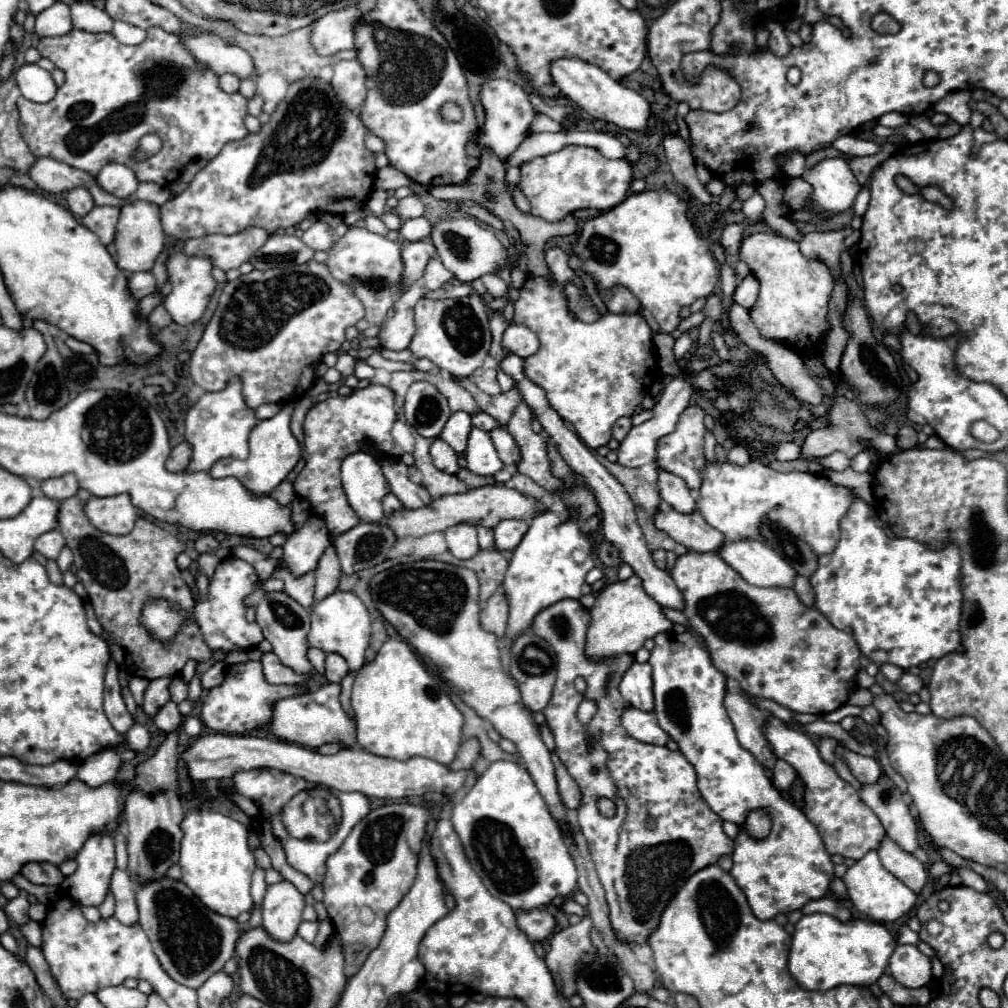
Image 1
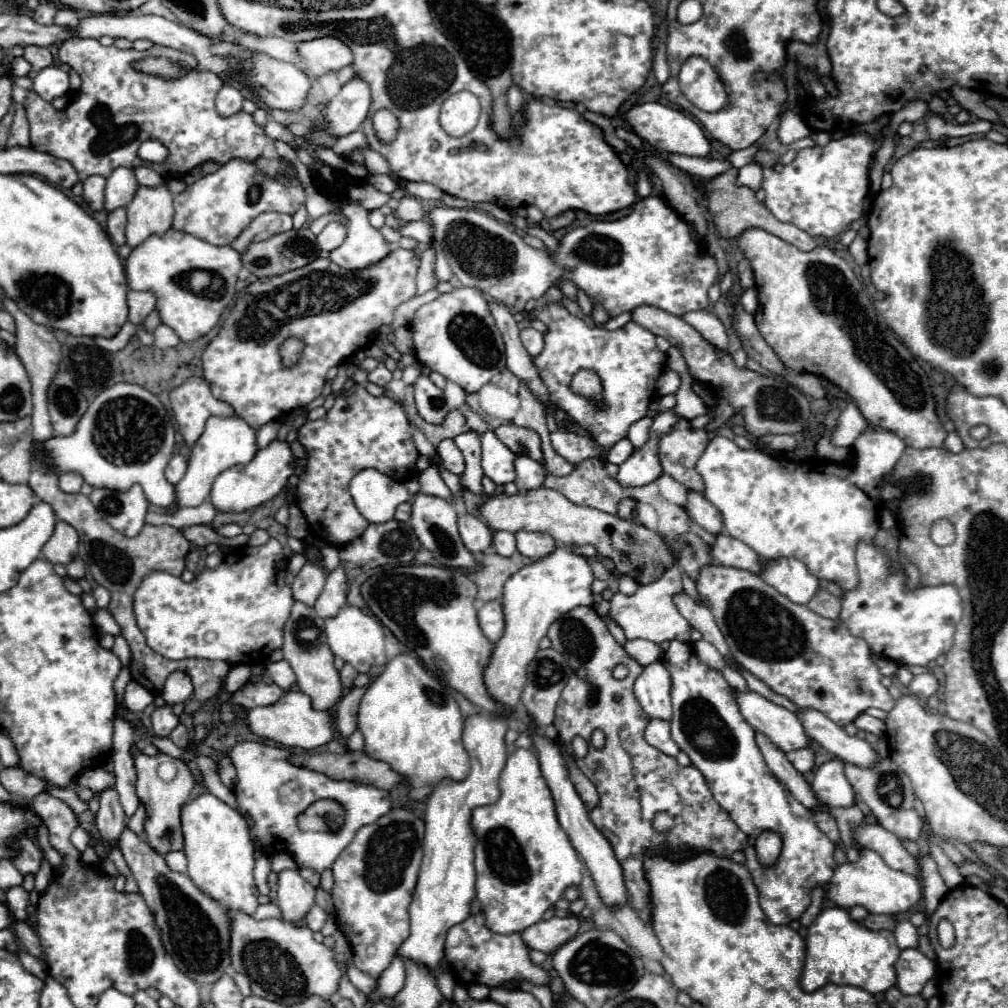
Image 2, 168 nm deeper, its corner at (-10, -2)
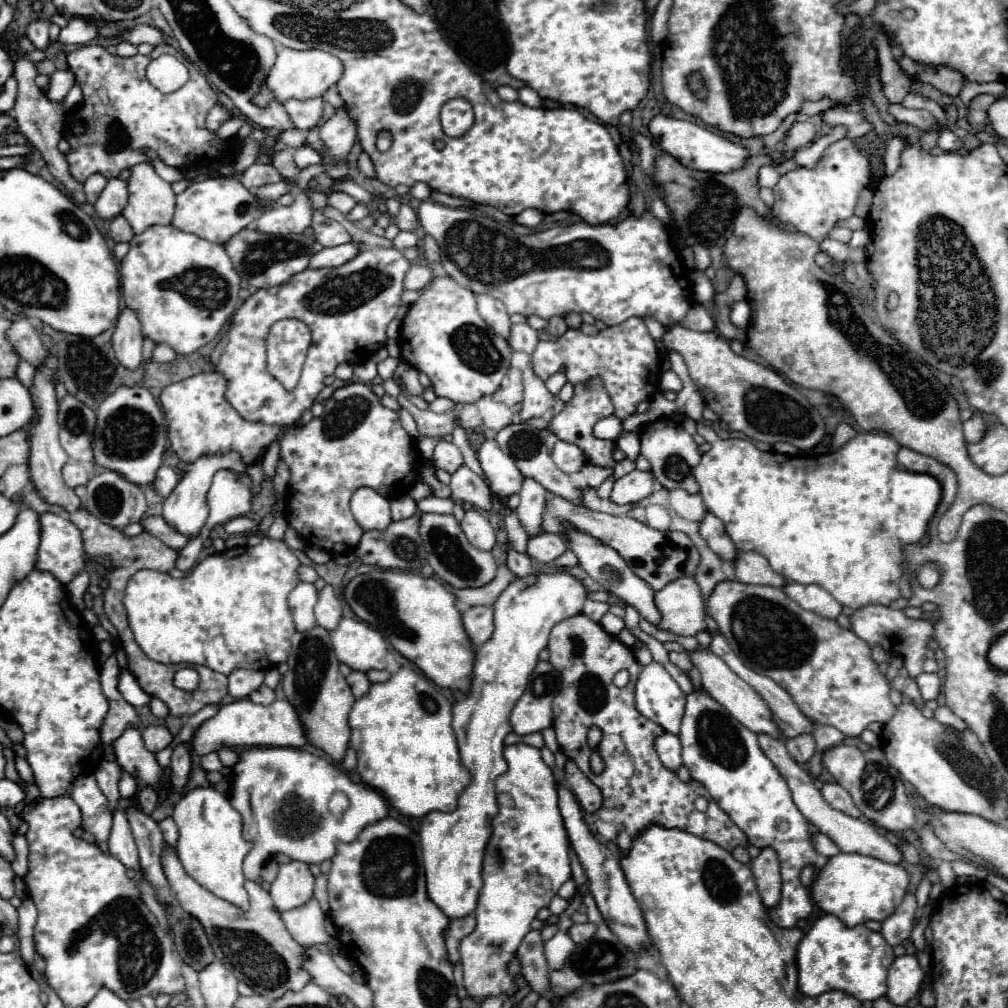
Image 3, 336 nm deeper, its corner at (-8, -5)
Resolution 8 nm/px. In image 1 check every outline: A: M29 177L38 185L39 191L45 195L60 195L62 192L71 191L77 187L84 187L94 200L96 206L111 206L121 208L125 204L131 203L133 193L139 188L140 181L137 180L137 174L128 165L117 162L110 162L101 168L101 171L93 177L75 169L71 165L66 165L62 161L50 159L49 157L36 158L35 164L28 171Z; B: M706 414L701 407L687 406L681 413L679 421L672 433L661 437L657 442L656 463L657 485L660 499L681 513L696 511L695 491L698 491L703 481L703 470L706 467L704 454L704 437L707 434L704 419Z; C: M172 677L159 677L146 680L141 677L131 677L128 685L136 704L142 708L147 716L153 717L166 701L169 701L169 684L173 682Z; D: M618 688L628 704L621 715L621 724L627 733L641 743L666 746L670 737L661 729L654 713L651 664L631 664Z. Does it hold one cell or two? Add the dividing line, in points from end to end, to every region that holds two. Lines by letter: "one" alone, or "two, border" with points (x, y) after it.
A: two, border (96, 177), (95, 180), (108, 192), (130, 199)
B: two, border (658, 468), (676, 474), (694, 491)
C: two, border (148, 680), (144, 688), (141, 706)
D: two, border (628, 706), (641, 709), (653, 712)

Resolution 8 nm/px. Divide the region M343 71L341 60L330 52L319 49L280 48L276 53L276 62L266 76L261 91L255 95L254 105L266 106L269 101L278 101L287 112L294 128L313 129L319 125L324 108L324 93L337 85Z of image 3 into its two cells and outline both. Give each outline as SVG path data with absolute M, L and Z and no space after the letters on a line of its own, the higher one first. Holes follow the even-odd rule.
M280 48L276 53L276 62L271 67L269 75L266 76L261 91L255 95L254 105L266 106L269 101L285 103L290 98L301 101L309 101L311 98L322 97L330 88L337 85L342 78L344 66L341 60L324 50L292 50L292 48Z
M290 98L282 104L287 112L294 128L313 129L319 125L324 108L324 98L311 98L309 101L301 101L296 98Z

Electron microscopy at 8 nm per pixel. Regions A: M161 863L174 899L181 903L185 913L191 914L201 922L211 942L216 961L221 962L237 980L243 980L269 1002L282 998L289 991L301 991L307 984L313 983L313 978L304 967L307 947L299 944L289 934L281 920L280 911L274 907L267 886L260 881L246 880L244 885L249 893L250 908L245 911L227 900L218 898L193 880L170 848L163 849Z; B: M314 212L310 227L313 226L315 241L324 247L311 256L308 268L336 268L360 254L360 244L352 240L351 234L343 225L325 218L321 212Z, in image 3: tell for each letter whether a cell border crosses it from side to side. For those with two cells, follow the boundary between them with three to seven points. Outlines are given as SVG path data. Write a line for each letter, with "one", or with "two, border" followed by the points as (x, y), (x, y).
A: one
B: two, border (351, 240), (338, 245), (324, 247)

